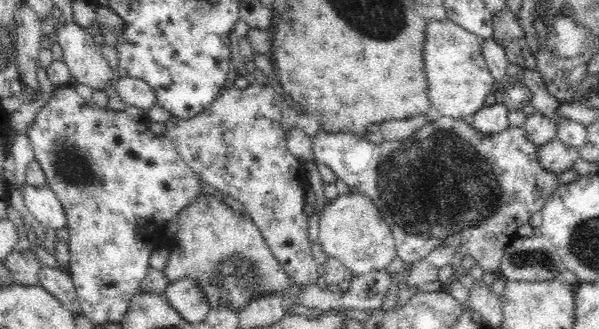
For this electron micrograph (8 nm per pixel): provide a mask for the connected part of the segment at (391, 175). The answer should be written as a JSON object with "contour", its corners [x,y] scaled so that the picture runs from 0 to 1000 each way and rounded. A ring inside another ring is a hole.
{"contour":[[[745,350],[740,356],[725,353],[720,368],[701,386],[676,426],[643,426],[636,438],[613,429],[608,416],[589,410],[579,401],[568,401],[563,407],[544,404],[533,398],[526,416],[519,422],[519,453],[523,462],[521,489],[528,495],[543,495],[548,502],[563,544],[569,544],[589,584],[603,584],[609,596],[619,602],[619,611],[636,641],[636,653],[649,681],[658,711],[658,733],[661,748],[663,778],[673,787],[681,802],[691,802],[694,793],[711,787],[713,775],[733,748],[758,751],[766,769],[773,775],[786,775],[795,799],[803,812],[806,830],[825,824],[828,836],[836,836],[835,799],[843,763],[843,754],[863,720],[863,696],[875,678],[881,678],[881,666],[890,647],[896,647],[912,617],[913,605],[920,599],[923,578],[933,562],[940,559],[933,550],[927,526],[910,520],[902,502],[896,471],[898,441],[893,441],[883,426],[880,401],[871,386],[850,383],[843,398],[830,407],[806,407],[793,392],[781,362],[760,362]]]}

